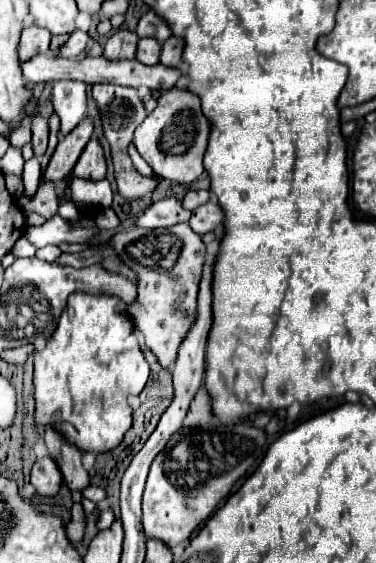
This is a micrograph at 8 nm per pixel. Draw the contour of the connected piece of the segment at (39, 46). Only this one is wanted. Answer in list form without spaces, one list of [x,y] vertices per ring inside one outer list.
[[[25,27],[21,33],[21,43],[19,43],[19,57],[21,59],[31,59],[33,55],[45,55],[51,47],[51,35],[49,31],[41,27]]]

